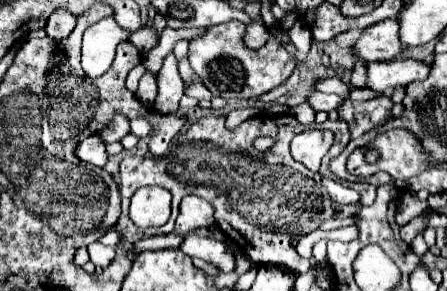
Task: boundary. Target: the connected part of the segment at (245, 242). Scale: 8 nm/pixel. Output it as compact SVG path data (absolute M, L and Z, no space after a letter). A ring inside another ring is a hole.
M258 115L252 119L246 119L244 123L240 123L234 131L228 131L224 127L224 117L204 117L198 123L190 125L190 129L182 135L178 135L174 139L174 143L170 145L170 149L166 151L166 155L162 157L126 157L120 163L120 195L122 195L122 215L118 219L118 223L114 225L114 229L120 235L120 245L124 243L134 243L146 235L154 235L154 233L166 233L166 225L158 227L158 229L148 229L146 233L138 233L136 225L128 219L128 203L130 197L134 195L136 189L144 187L144 185L160 185L164 189L168 189L172 193L172 215L174 215L174 207L180 205L182 197L186 195L200 195L206 201L210 201L216 209L216 223L222 229L222 233L228 239L234 239L236 245L248 253L248 257L258 263L258 265L284 265L296 273L308 271L308 259L302 259L296 249L290 247L290 239L292 233L284 231L284 229L300 229L302 223L308 223L300 229L300 235L306 235L310 231L314 231L314 227L318 227L322 223L322 205L328 199L328 219L336 219L336 217L344 217L344 215L354 215L356 213L356 205L338 205L334 201L330 201L324 185L322 185L322 175L328 175L326 169L326 161L320 169L320 173L312 173L308 171L304 165L296 163L290 157L290 141L296 133L304 131L304 125L298 123L296 119L276 119L276 117L266 117L266 115ZM260 135L272 135L276 137L276 145L268 151L268 153L258 153L252 147L252 141Z

